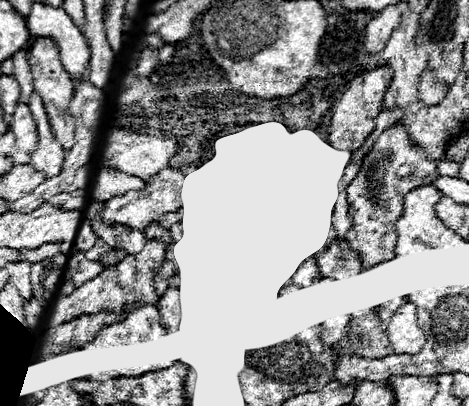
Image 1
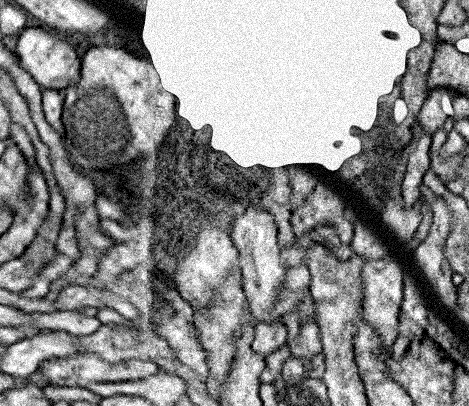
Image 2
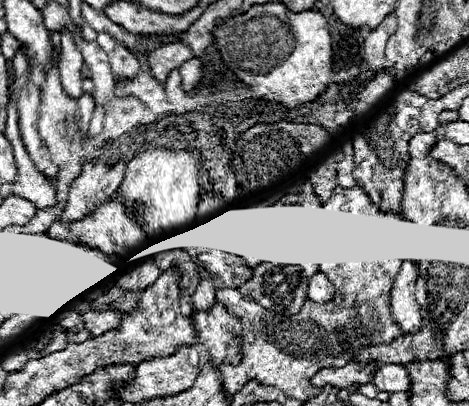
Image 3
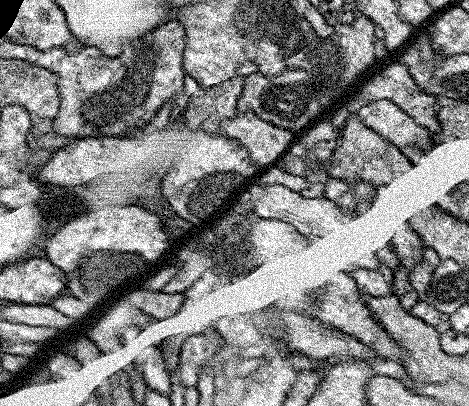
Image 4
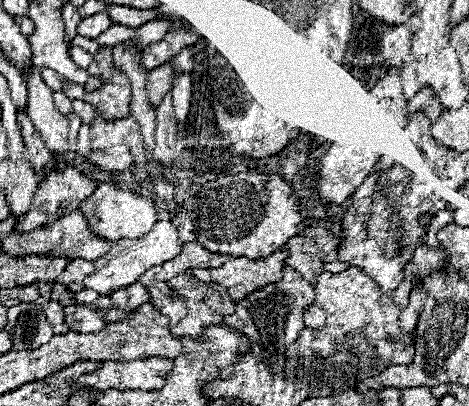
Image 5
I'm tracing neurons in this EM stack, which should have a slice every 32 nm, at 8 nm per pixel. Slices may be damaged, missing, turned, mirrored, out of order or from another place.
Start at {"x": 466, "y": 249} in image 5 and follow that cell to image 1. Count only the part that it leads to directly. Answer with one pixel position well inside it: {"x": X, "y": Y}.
{"x": 459, "y": 219}

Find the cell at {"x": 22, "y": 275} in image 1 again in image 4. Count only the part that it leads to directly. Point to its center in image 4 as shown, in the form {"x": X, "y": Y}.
{"x": 461, "y": 321}

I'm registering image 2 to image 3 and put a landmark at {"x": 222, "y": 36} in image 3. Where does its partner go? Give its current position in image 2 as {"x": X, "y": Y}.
{"x": 80, "y": 162}

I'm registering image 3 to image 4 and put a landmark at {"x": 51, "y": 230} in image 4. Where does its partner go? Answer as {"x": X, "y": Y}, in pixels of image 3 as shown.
{"x": 332, "y": 31}

